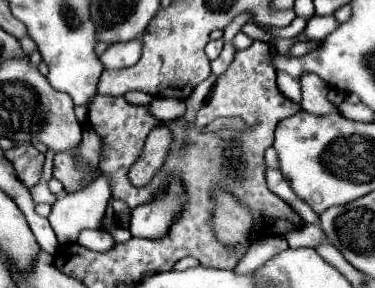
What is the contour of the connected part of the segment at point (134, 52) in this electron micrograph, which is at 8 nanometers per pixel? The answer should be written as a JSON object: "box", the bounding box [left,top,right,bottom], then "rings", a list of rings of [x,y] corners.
{"box":[99,39,141,69],"rings":[[[133,39],[121,45],[109,45],[99,59],[105,69],[123,69],[135,65],[139,57],[141,57],[141,45],[139,39]]]}

